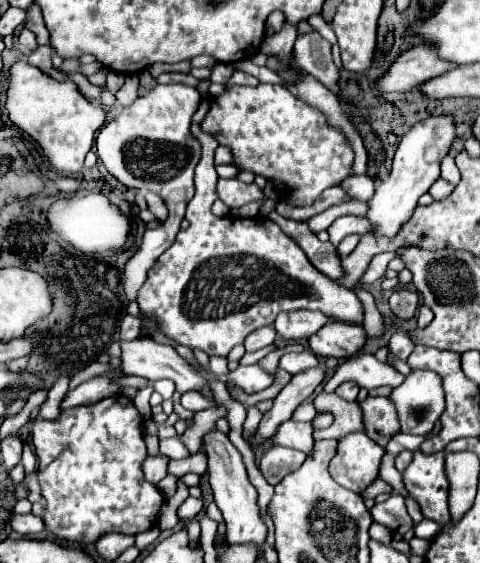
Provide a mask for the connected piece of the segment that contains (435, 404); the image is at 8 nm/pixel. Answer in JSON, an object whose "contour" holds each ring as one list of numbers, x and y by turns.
{"contour":[[413,370,399,388,393,388,391,400,399,412,401,432,431,432,443,412,443,388,435,372]]}

